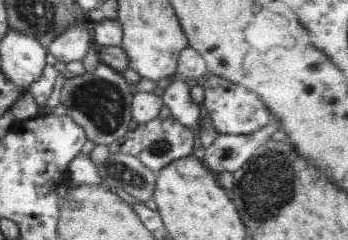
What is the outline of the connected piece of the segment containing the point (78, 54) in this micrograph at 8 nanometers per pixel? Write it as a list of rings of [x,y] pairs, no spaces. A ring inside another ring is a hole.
[[[70,25],[61,35],[50,43],[48,53],[55,59],[64,62],[83,61],[93,44],[92,33],[86,25]]]

